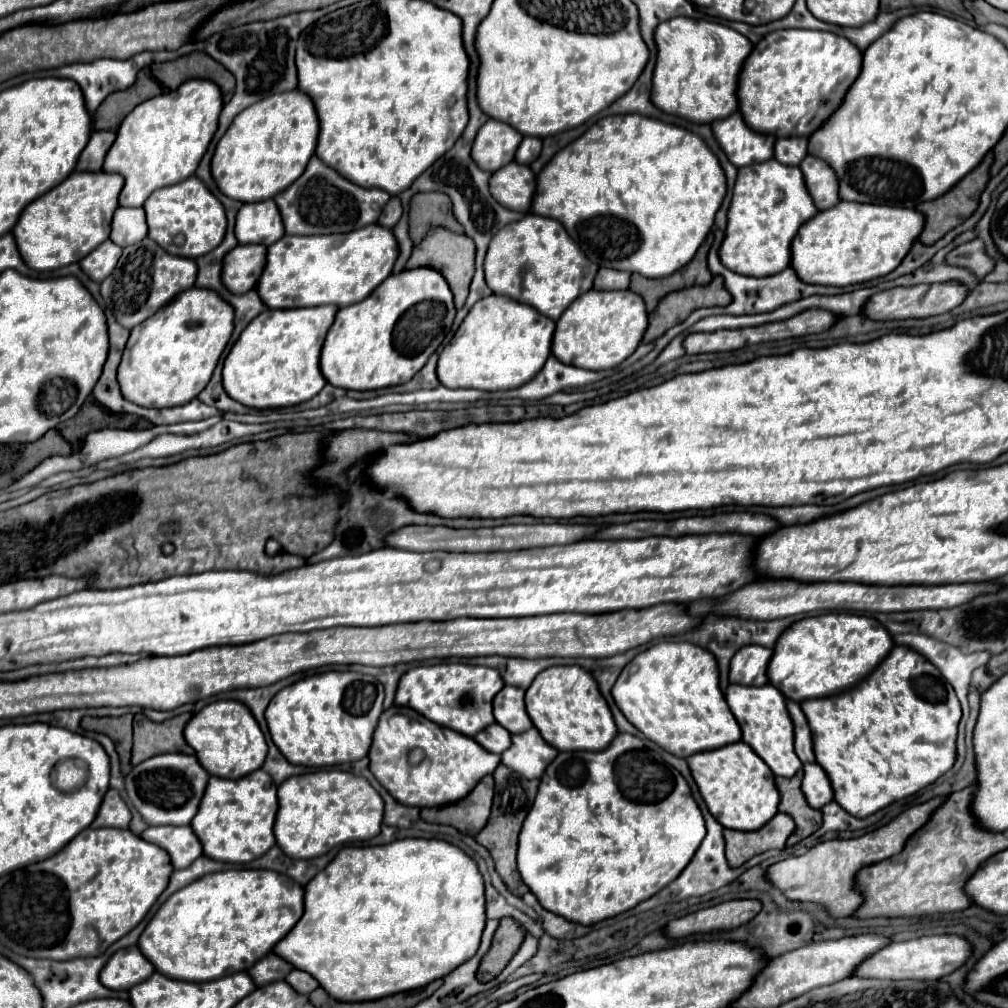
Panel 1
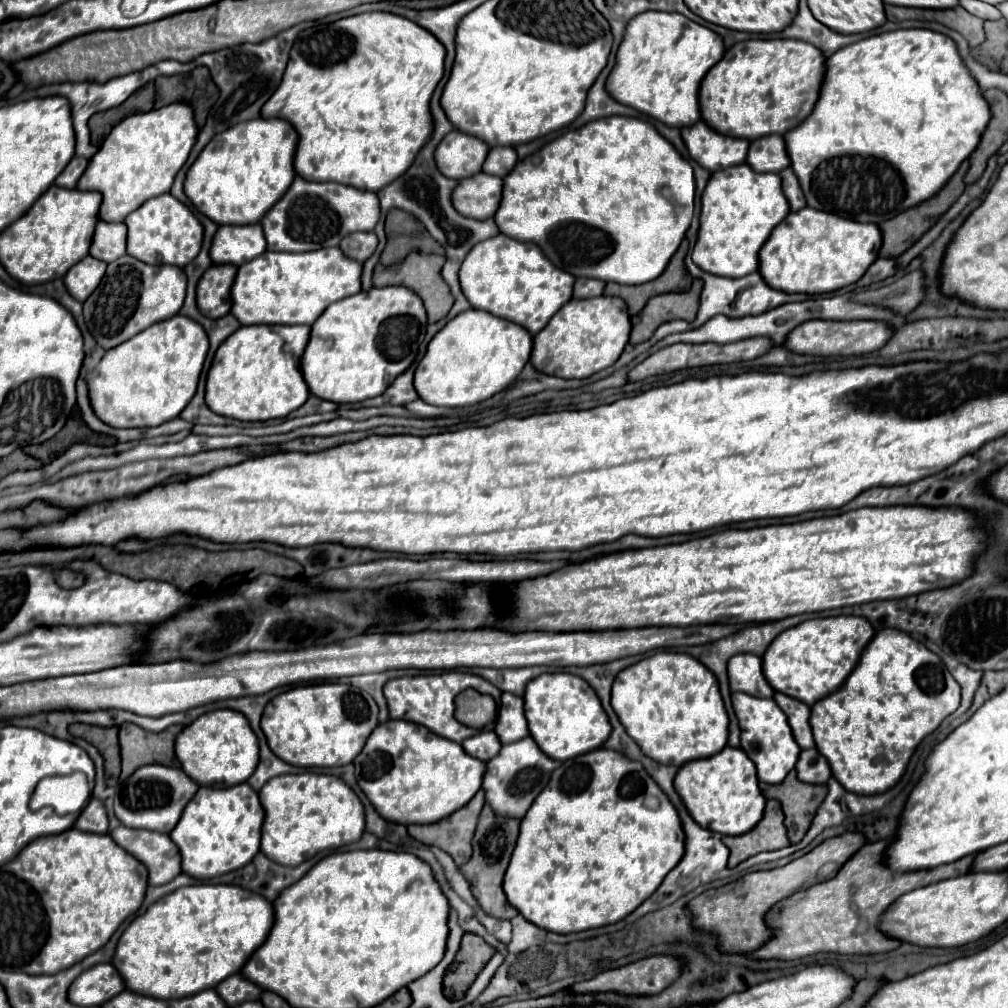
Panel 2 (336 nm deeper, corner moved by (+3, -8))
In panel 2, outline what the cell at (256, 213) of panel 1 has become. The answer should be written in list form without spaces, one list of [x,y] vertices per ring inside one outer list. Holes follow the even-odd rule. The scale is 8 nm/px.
[[[260,224],[220,226],[214,234],[210,258],[214,264],[240,266],[266,250],[266,240]]]

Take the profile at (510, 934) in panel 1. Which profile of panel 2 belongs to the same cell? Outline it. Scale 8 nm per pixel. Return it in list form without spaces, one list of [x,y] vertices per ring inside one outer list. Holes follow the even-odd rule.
[[[464,934],[454,964],[444,974],[444,996],[448,1000],[464,998],[478,972],[492,958],[494,948],[476,934]]]

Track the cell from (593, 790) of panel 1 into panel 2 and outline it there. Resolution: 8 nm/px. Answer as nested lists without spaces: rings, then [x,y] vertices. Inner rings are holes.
[[[598,748],[562,762],[546,790],[538,794],[526,812],[504,876],[504,892],[528,922],[556,934],[582,932],[614,924],[634,912],[650,898],[682,856],[684,832],[668,796],[646,774],[640,762],[628,760],[620,752]]]

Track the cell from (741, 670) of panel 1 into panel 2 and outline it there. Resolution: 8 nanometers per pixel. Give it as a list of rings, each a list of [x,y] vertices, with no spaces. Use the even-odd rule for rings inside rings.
[[[736,654],[728,662],[728,678],[732,692],[744,692],[758,698],[772,698],[774,690],[762,674],[762,660],[754,654]]]

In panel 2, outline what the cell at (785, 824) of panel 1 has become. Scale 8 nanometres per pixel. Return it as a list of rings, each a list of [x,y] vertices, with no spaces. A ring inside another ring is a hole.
[[[768,800],[764,818],[746,834],[740,836],[722,836],[722,842],[726,842],[730,850],[730,860],[728,866],[734,868],[742,860],[764,852],[764,850],[778,850],[788,846],[788,836],[786,836],[786,826],[784,826],[784,814],[780,808],[778,800]]]

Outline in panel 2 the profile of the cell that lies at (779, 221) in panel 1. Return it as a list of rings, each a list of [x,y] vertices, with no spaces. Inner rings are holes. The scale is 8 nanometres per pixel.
[[[748,164],[712,172],[702,194],[700,230],[692,248],[694,264],[710,274],[728,278],[740,278],[758,270],[760,246],[788,212],[778,174],[756,174]]]

